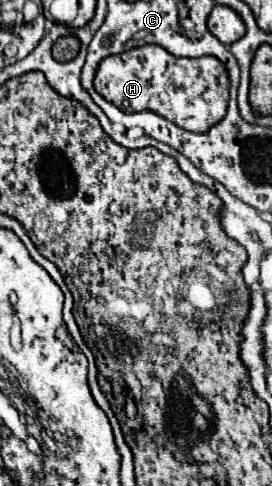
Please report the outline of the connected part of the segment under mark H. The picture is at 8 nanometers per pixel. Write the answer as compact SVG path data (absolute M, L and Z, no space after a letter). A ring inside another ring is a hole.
M144 45L106 57L94 77L94 89L120 111L152 111L188 131L206 131L226 115L228 73L216 57L176 57L160 45Z

